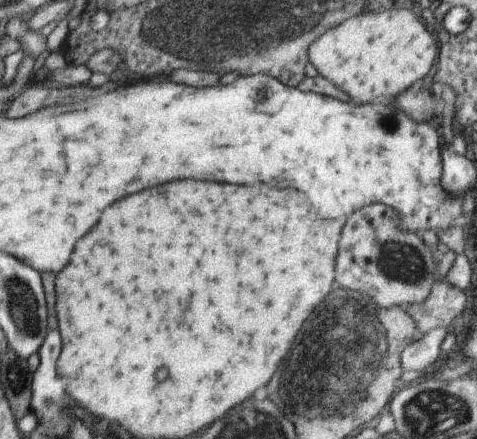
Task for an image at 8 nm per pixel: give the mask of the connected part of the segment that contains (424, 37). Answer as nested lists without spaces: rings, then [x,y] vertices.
[[[394,7],[383,11],[354,11],[350,18],[328,29],[328,32],[311,42],[309,62],[320,75],[333,82],[340,90],[344,90],[354,102],[370,102],[382,94],[396,96],[402,90],[408,90],[414,82],[422,80],[434,66],[438,52],[436,40],[426,30],[422,20],[418,20],[416,13],[410,9]]]

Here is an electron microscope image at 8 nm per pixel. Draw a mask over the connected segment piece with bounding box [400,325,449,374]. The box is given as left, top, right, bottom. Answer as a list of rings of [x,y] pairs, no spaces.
[[[445,325],[444,328],[435,328],[418,335],[400,354],[402,371],[430,373],[432,365],[440,356],[440,346],[448,332],[448,325]]]

